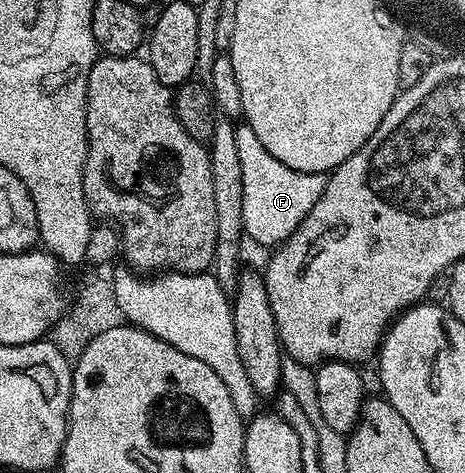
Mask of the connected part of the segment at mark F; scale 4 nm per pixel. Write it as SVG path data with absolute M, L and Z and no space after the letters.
M248 126L238 127L236 133L236 149L243 172L244 235L257 244L280 246L301 225L303 218L311 214L315 202L319 202L325 192L326 177L319 172L300 172L291 170L291 166L283 166Z

